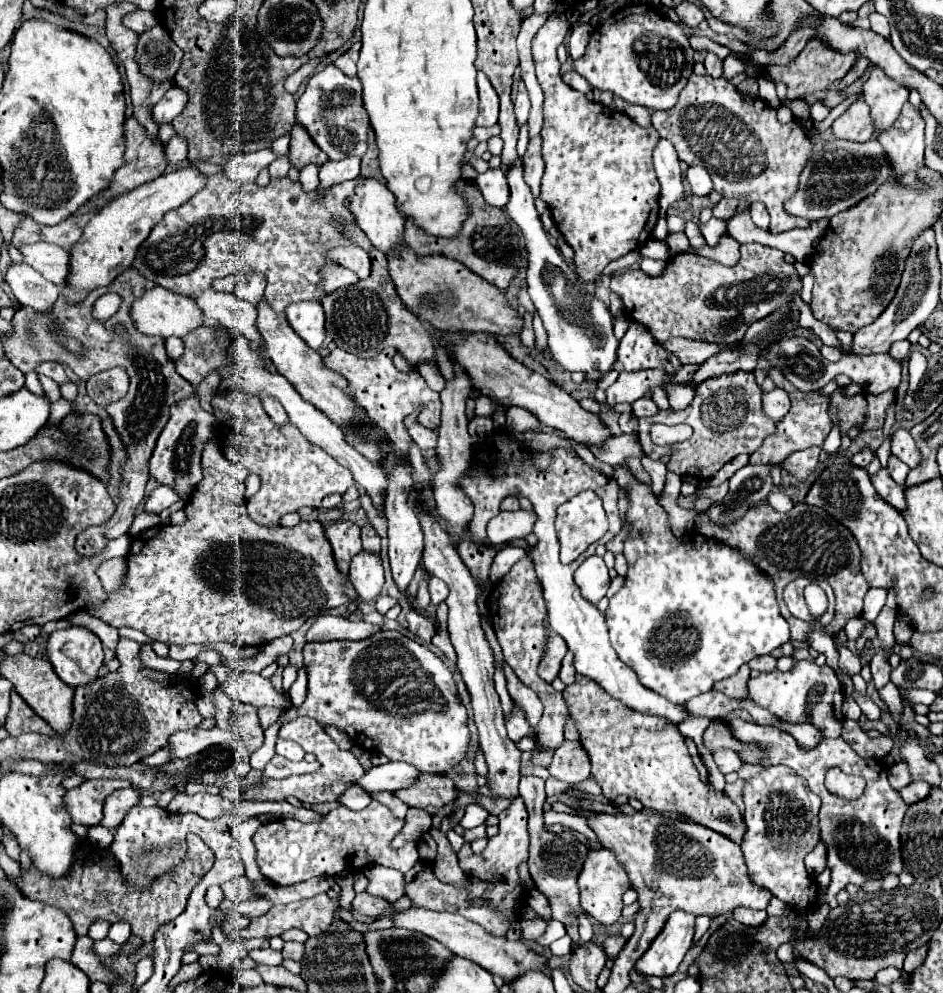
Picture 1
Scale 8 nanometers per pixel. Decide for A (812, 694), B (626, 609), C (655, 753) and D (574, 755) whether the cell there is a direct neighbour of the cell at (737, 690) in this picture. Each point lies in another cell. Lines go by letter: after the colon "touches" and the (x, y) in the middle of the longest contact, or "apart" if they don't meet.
A: touches (747, 686)
B: touches (729, 676)
C: apart
D: apart

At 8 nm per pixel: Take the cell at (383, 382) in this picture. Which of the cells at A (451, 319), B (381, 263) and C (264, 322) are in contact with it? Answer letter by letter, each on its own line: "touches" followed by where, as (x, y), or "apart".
A: apart
B: touches (364, 357)
C: touches (346, 384)

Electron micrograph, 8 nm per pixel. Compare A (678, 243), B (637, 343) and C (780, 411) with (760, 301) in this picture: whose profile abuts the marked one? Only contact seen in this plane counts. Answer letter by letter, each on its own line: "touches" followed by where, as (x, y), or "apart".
A: touches (679, 252)
B: touches (646, 330)
C: apart

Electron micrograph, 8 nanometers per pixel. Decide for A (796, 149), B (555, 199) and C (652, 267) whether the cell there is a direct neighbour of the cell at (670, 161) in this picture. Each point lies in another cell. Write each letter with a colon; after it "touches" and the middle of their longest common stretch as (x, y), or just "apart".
A: touches (673, 147)
B: touches (657, 177)
C: apart

